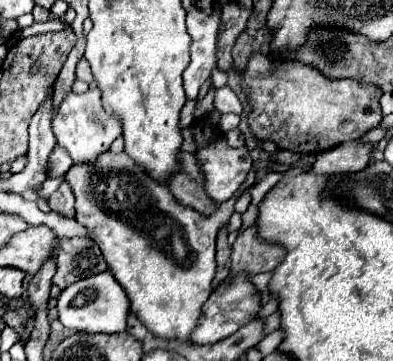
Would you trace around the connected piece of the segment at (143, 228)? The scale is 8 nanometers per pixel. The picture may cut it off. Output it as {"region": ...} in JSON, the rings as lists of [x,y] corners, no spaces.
{"region":[[[106,151],[96,161],[74,163],[66,171],[64,181],[70,185],[76,197],[76,221],[88,229],[92,241],[100,247],[108,269],[124,287],[126,295],[130,297],[132,311],[142,321],[142,325],[156,337],[182,339],[190,343],[188,335],[198,323],[202,305],[212,291],[212,279],[216,271],[216,237],[218,231],[228,225],[236,199],[228,199],[212,215],[202,215],[188,205],[180,205],[166,185],[150,179],[146,169],[136,165],[124,151]]]}

